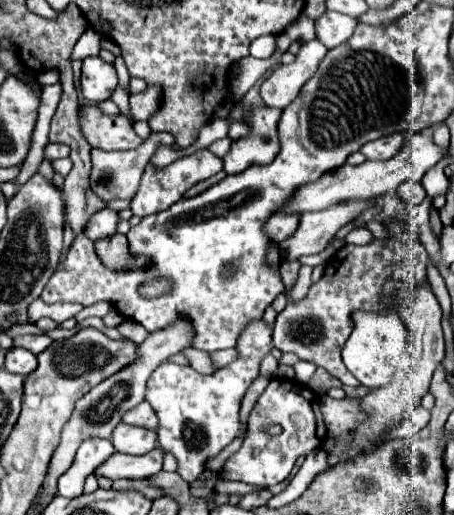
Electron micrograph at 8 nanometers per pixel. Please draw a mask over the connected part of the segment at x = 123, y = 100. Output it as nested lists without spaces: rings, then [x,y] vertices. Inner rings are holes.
[[[118,85],[116,89],[114,89],[114,93],[112,93],[112,97],[110,97],[114,103],[118,103],[118,107],[120,108],[121,114],[126,116],[131,124],[134,124],[135,120],[130,115],[129,109],[129,94]]]

